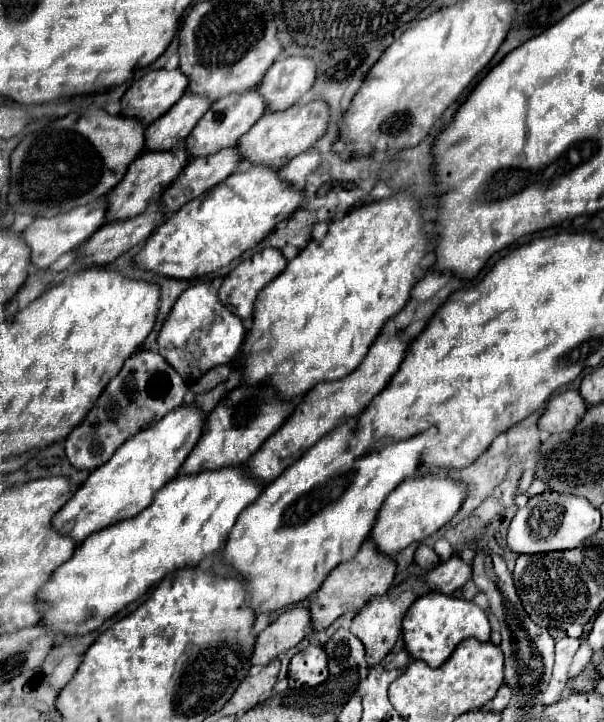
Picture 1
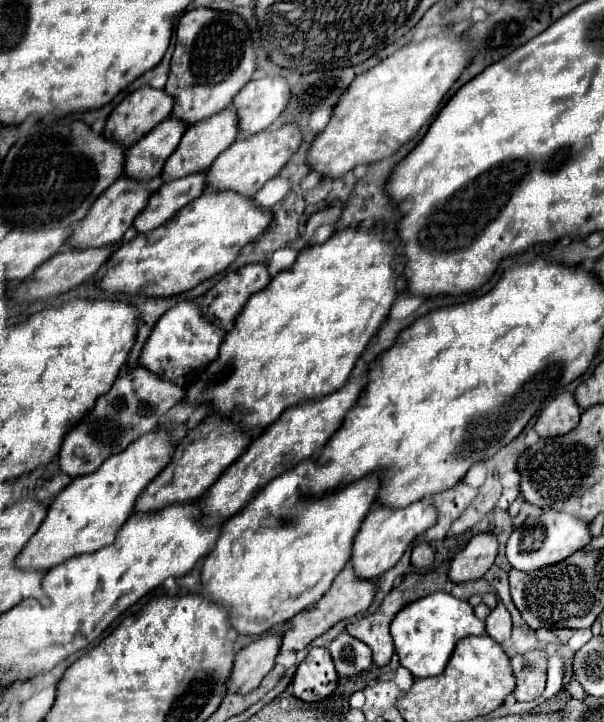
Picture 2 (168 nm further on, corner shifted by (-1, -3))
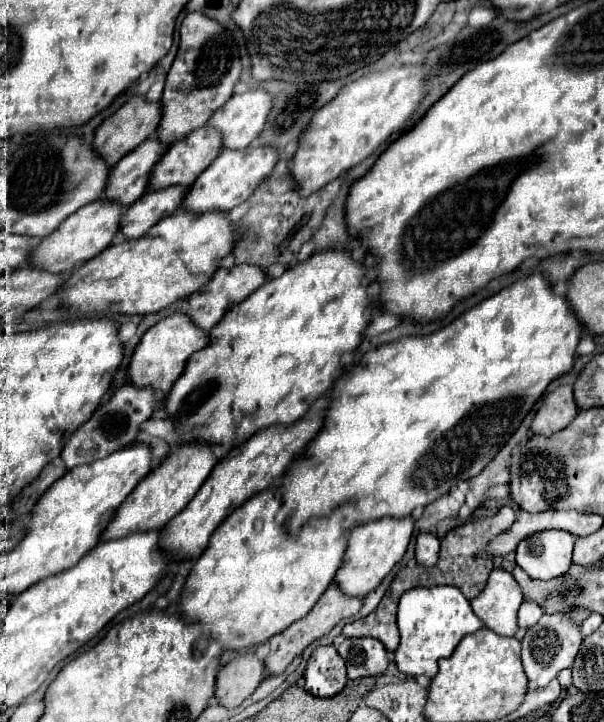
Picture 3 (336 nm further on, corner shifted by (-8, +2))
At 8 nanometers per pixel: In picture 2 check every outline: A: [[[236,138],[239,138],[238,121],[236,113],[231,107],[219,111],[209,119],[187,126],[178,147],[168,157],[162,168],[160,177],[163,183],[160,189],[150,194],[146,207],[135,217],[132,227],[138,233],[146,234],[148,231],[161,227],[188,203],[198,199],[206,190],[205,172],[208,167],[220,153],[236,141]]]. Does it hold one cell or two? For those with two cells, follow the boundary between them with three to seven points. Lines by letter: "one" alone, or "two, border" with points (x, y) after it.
A: two, border (204, 172), (193, 172), (163, 183)

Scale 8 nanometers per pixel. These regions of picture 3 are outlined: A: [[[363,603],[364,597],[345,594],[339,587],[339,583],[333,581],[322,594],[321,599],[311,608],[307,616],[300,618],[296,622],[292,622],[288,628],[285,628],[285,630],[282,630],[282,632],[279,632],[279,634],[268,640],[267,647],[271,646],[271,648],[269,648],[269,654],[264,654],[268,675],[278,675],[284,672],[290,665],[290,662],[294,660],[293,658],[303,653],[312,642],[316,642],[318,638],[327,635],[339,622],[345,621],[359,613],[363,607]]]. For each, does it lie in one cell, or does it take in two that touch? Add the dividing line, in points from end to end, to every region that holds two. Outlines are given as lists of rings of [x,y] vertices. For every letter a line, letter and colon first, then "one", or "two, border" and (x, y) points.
A: one

